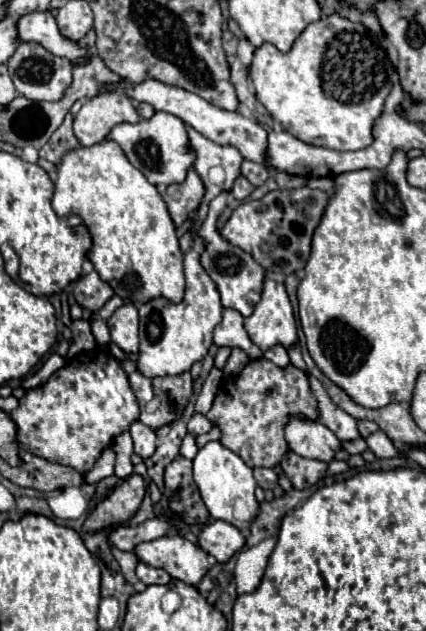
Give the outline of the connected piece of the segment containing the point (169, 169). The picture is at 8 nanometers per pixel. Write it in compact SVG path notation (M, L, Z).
M156 111L150 119L142 119L140 123L120 123L110 133L108 139L114 139L122 151L126 153L128 161L144 173L144 177L152 185L172 185L172 183L184 183L188 171L194 167L196 153L190 147L188 139L188 127L184 121L172 113Z

